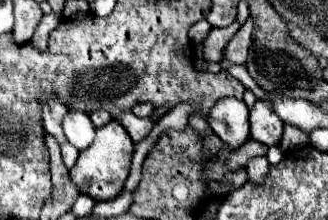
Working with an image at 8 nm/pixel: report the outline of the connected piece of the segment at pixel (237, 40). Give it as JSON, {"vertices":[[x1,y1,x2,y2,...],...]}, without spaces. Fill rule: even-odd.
{"vertices":[[248,19,240,31,230,39,230,43,226,45,226,51,224,51,224,57,226,61,222,59,222,69,228,69,232,65,242,65,246,63,246,57,248,57,248,49,252,45,252,31,254,31,254,23,252,19]]}

